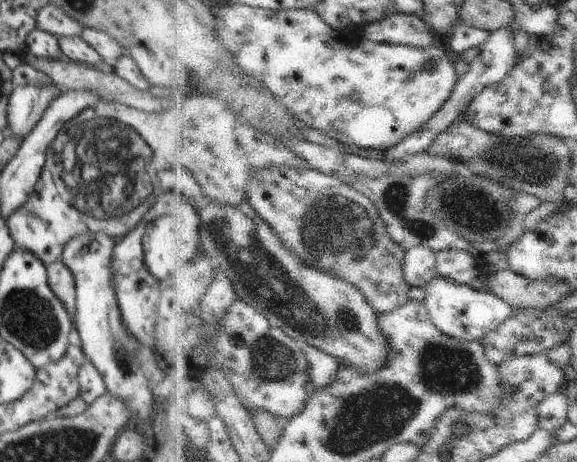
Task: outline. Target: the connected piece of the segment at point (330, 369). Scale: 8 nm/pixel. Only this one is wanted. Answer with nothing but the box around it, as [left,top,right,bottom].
[304,345,340,393]

